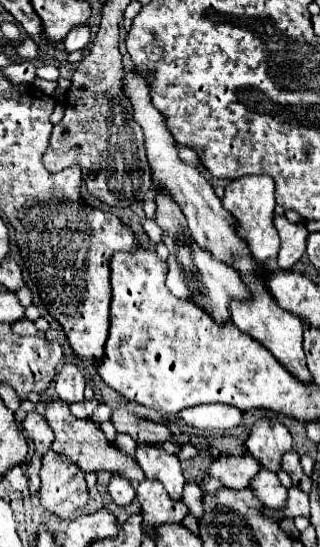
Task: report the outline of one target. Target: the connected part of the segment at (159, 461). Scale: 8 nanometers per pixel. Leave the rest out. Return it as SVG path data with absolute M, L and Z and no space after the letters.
M138 446L136 460L140 468L144 470L146 478L162 482L166 492L170 494L172 500L180 502L182 500L182 490L184 490L184 476L179 460L174 454L162 452L154 446Z

